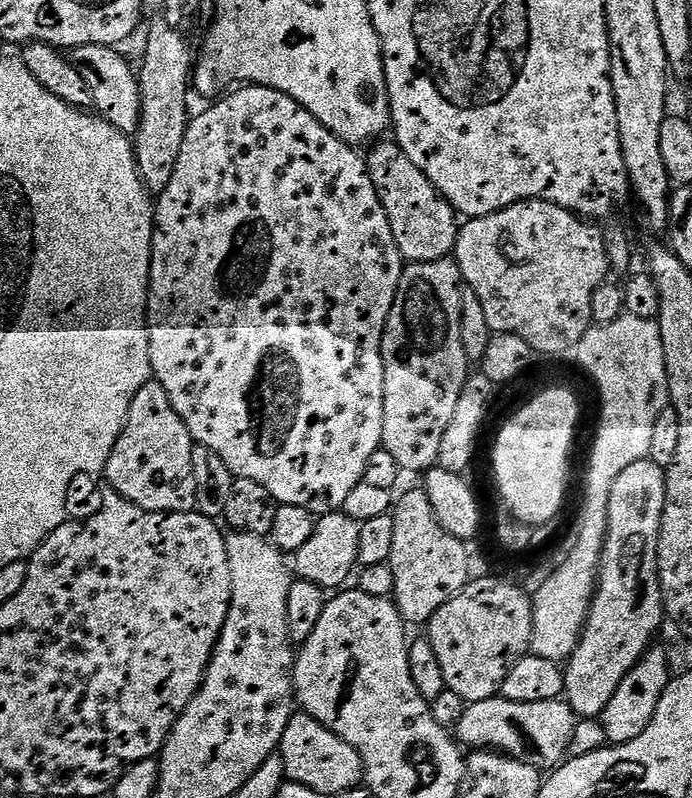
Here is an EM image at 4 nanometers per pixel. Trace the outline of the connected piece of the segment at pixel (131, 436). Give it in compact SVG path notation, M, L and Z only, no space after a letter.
M156 379L148 380L146 386L142 386L142 390L134 394L122 434L104 467L103 475L108 476L107 487L147 512L167 514L193 511L196 507L194 463L191 457L193 445L190 430L186 430L174 406L170 406L170 397L166 395L166 390L162 390Z

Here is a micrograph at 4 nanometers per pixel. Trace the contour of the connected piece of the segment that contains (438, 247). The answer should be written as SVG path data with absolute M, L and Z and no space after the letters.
M384 138L373 143L367 149L366 159L368 173L390 218L390 230L401 257L414 264L449 259L455 253L460 233L458 213L451 202L437 192L434 182L430 182L410 158L406 158L395 139Z

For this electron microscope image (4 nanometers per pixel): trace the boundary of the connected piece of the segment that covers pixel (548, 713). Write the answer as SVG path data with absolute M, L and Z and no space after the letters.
M497 694L469 704L456 723L454 736L461 745L469 744L469 749L499 750L538 769L555 770L569 759L577 721L575 710L563 698L550 702L514 702Z

